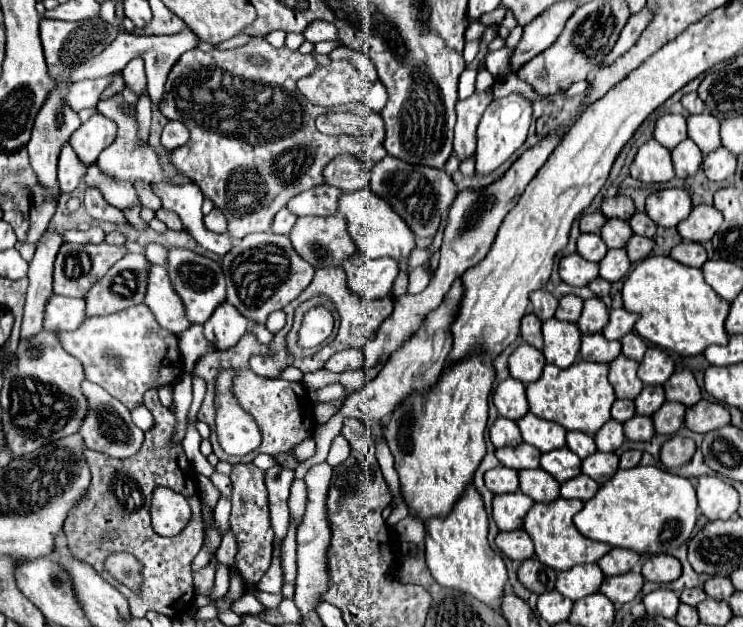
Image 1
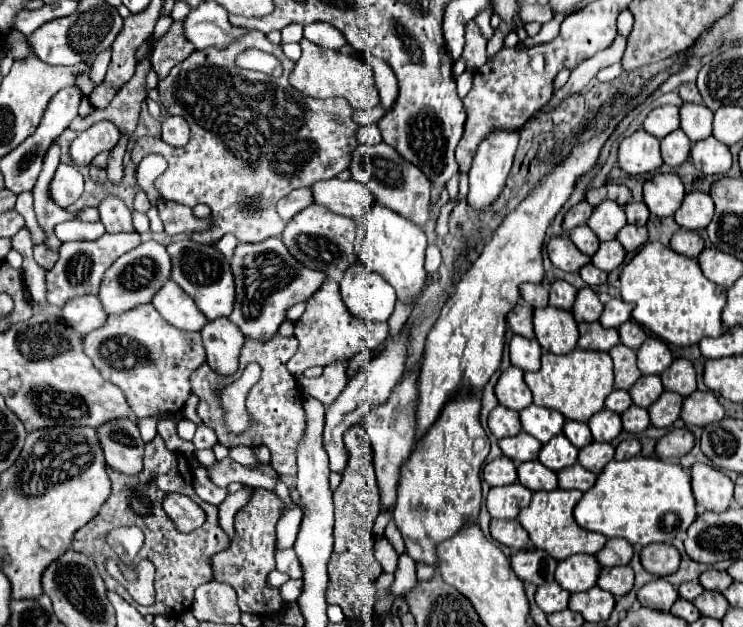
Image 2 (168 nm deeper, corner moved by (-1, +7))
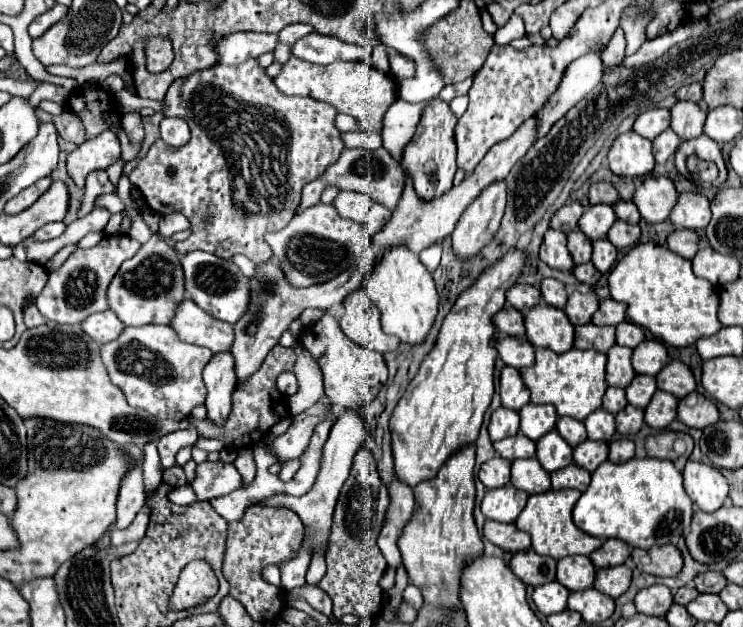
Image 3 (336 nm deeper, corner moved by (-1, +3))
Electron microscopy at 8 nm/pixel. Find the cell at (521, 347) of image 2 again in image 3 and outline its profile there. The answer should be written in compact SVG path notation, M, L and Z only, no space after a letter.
M502 337L494 343L500 359L516 369L528 367L534 363L534 347L526 337Z

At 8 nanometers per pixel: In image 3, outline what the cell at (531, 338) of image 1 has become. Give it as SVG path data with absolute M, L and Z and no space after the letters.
M504 305L494 317L492 323L496 325L498 331L502 331L504 335L512 335L512 337L520 337L524 335L524 317L520 311L516 311L512 305Z

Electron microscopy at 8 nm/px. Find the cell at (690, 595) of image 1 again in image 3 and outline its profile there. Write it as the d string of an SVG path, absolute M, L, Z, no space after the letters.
M692 585L680 587L680 589L674 593L674 603L678 603L678 605L688 605L692 599L696 599L696 595L698 595L696 587L692 587Z

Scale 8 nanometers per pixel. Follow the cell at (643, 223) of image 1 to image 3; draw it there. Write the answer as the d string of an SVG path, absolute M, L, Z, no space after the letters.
M618 201L616 205L612 205L614 213L618 215L618 219L622 221L628 221L628 223L638 223L640 221L640 213L636 209L636 205L632 201Z

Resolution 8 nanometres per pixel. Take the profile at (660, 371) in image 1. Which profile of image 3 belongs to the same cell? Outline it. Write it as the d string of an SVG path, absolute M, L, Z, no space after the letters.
M644 339L632 353L632 367L640 375L656 375L668 363L666 347L660 341Z

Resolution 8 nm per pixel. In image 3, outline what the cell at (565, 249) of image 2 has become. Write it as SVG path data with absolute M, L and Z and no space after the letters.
M548 229L540 247L540 259L550 265L552 269L562 269L562 271L570 271L574 269L572 259L568 255L566 249L566 235L558 229Z

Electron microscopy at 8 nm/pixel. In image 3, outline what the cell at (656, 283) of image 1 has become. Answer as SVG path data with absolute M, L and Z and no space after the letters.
M636 243L610 271L608 277L608 289L610 289L610 297L614 301L622 301L628 305L626 315L630 317L632 323L646 327L656 339L674 345L674 347L686 347L696 343L696 339L700 337L710 337L716 335L716 331L720 331L720 321L716 317L718 311L718 293L716 287L712 283L708 283L706 279L700 279L692 273L692 263L676 253L672 253L668 247L658 245L658 243Z

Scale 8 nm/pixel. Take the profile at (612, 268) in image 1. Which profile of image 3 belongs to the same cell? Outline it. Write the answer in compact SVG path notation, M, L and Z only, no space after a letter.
M608 239L592 241L592 263L600 273L606 273L616 261L616 247Z

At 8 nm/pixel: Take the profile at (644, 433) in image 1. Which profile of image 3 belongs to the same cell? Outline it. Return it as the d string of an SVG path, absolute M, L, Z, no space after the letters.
M626 405L618 415L616 415L616 431L620 435L634 435L640 431L640 427L644 425L644 413L638 407Z

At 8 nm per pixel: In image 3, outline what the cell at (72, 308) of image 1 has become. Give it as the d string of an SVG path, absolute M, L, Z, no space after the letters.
M102 311L96 315L90 315L84 323L82 323L82 331L86 335L90 335L92 339L96 339L98 343L110 343L114 339L118 339L118 335L124 331L124 323L116 317L114 311Z

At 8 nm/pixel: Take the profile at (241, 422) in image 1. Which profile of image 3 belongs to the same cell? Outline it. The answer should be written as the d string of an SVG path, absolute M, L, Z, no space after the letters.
M330 311L324 313L324 319L320 319L320 323L306 327L300 335L300 341L318 359L324 373L326 397L330 399L332 405L338 405L342 409L362 411L378 397L380 389L388 379L388 369L382 355L356 347L356 343L352 343L346 335L342 335L340 325Z

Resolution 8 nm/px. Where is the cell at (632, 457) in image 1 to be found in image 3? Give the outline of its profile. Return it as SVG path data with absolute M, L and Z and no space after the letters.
M620 437L620 439L614 439L610 441L610 453L608 453L608 459L612 463L622 463L622 461L628 461L634 457L634 443L626 437Z

